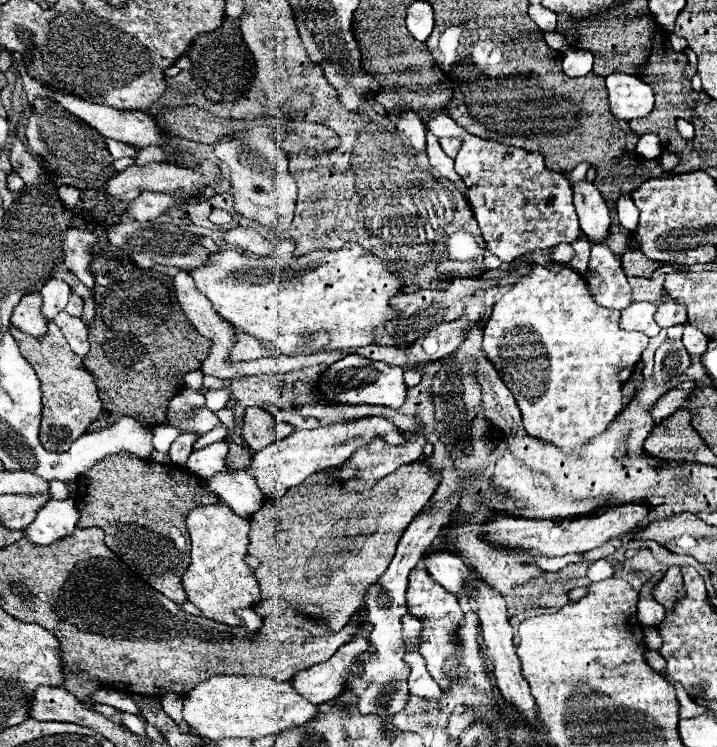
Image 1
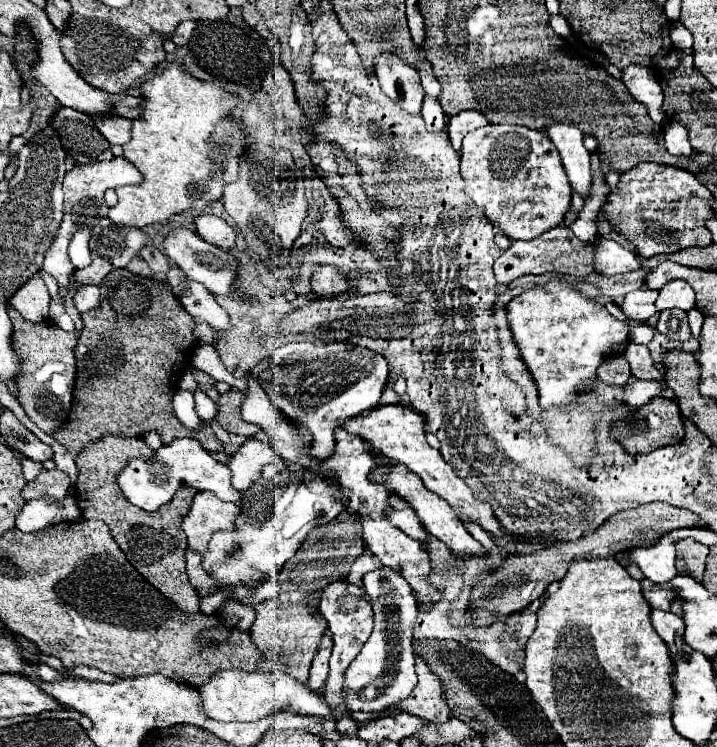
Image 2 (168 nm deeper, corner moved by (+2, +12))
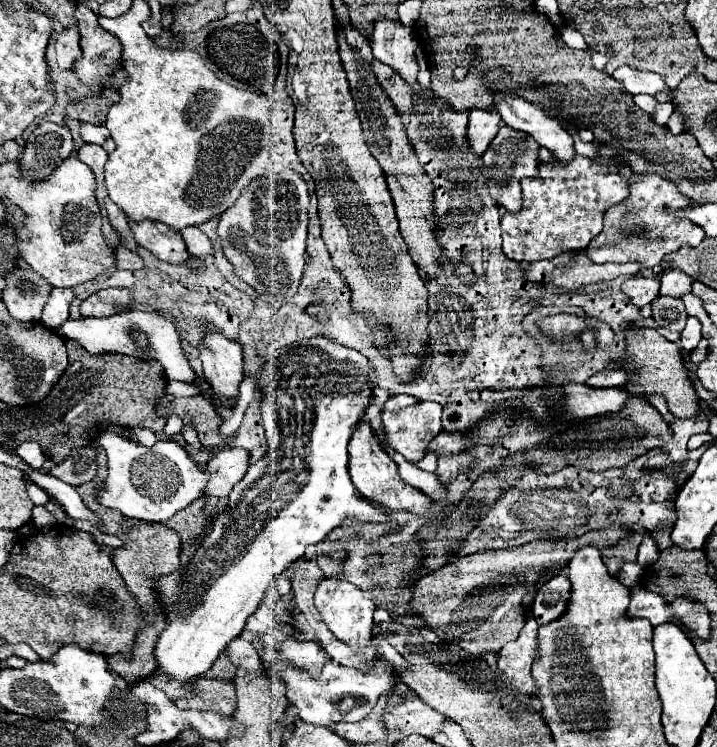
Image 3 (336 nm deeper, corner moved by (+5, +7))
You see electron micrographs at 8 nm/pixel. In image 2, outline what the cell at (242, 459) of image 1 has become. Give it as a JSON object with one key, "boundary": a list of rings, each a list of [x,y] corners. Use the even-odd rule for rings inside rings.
{"boundary":[[[114,270],[100,284],[100,304],[98,308],[82,314],[84,330],[78,334],[78,344],[74,348],[78,362],[78,376],[74,386],[74,408],[68,424],[54,434],[54,440],[60,442],[72,456],[78,456],[90,444],[102,440],[106,434],[114,436],[142,436],[148,430],[160,434],[164,444],[174,442],[176,438],[196,438],[204,444],[208,452],[222,452],[224,444],[214,436],[210,424],[200,424],[198,432],[188,430],[174,414],[172,396],[178,390],[178,382],[184,368],[190,366],[194,350],[200,346],[194,336],[194,320],[184,312],[178,300],[172,296],[166,282],[154,280],[150,276],[132,274],[130,270]]]}

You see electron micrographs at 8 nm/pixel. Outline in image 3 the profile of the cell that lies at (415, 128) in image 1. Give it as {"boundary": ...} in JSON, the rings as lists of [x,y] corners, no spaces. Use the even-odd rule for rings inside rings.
{"boundary":[[[379,19],[375,23],[373,35],[371,35],[371,49],[373,55],[393,67],[409,85],[417,81],[417,59],[415,49],[419,41],[415,39],[415,33],[411,27],[391,21],[391,19]]]}

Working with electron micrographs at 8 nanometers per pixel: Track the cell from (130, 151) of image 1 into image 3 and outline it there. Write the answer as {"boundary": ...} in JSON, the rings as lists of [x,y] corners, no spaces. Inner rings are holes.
{"boundary":[[[83,123],[81,125],[81,139],[85,143],[103,145],[107,137],[109,137],[109,131],[107,131],[105,125],[91,125],[91,123]]]}

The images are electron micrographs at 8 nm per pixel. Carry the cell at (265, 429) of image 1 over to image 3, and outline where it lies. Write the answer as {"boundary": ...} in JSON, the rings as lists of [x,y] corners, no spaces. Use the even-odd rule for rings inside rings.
{"boundary":[[[163,395],[159,397],[159,405],[155,409],[157,409],[157,415],[163,419],[167,419],[171,413],[177,413],[183,425],[193,425],[201,445],[205,447],[221,447],[235,439],[235,435],[231,437],[219,435],[219,425],[223,423],[223,419],[215,411],[215,405],[211,405],[211,401],[207,401],[205,397],[199,397],[199,395],[181,397],[181,399],[173,399],[173,403],[169,405],[167,395]]]}

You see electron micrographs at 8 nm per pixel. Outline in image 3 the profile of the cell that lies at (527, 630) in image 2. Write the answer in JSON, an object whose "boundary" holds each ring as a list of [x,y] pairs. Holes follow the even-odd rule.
{"boundary":[[[529,617],[525,621],[525,627],[521,629],[519,637],[511,643],[507,643],[499,653],[499,671],[511,679],[511,683],[517,687],[517,691],[531,699],[537,695],[537,685],[531,675],[531,665],[535,657],[539,655],[535,633],[539,625],[535,617]]]}

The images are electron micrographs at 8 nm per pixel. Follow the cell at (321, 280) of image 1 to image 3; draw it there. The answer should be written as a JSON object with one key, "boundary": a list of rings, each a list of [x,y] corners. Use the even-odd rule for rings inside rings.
{"boundary":[[[127,219],[129,229],[133,233],[133,239],[139,247],[145,247],[151,251],[157,259],[169,261],[169,263],[185,263],[191,257],[187,255],[187,249],[183,245],[183,239],[177,231],[169,229],[163,223],[157,221],[131,221]]]}

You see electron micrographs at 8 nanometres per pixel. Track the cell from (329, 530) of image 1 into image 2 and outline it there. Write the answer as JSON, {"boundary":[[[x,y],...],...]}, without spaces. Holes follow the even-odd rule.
{"boundary":[[[346,510],[340,512],[338,520],[326,524],[326,528],[314,528],[314,532],[306,536],[306,544],[302,544],[294,558],[284,564],[282,572],[270,578],[280,586],[278,598],[254,606],[258,616],[252,624],[252,638],[264,654],[258,672],[286,672],[298,682],[308,680],[310,664],[326,632],[326,620],[322,620],[322,614],[318,612],[318,596],[326,584],[346,580],[352,562],[364,552],[364,548],[362,522],[354,512]]]}

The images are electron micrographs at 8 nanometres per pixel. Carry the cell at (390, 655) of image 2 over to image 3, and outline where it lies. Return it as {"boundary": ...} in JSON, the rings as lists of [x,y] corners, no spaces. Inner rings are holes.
{"boundary":[[[387,641],[381,643],[379,651],[383,655],[373,661],[375,665],[373,665],[371,673],[363,673],[357,669],[343,667],[339,663],[327,661],[319,675],[311,675],[303,667],[271,669],[271,675],[285,683],[285,697],[289,701],[289,707],[295,709],[295,713],[303,721],[315,723],[315,725],[331,725],[331,723],[339,723],[339,721],[355,723],[355,721],[361,721],[373,709],[373,705],[377,703],[377,699],[383,693],[393,691],[397,669],[407,667],[407,661],[393,649],[391,643],[387,643]]]}

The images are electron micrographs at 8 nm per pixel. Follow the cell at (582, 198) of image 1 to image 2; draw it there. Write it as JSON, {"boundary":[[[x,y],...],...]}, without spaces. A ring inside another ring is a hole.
{"boundary":[[[554,124],[546,130],[546,134],[562,156],[562,164],[566,168],[572,190],[576,190],[580,198],[586,200],[592,188],[592,172],[590,172],[590,152],[582,144],[584,134],[568,124]]]}

